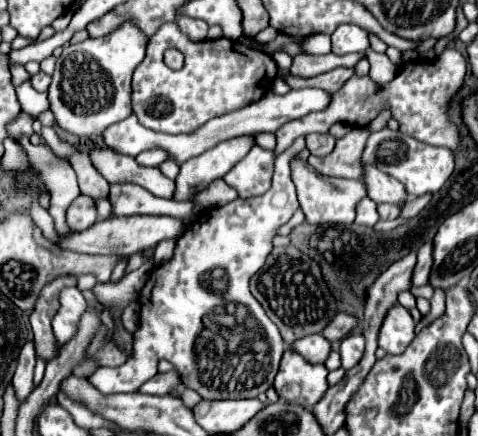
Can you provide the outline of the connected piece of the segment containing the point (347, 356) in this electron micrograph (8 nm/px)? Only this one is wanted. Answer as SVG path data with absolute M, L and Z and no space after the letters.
M352 334L352 336L344 338L344 342L340 344L340 356L342 356L344 370L350 370L352 366L356 366L364 356L364 336Z

